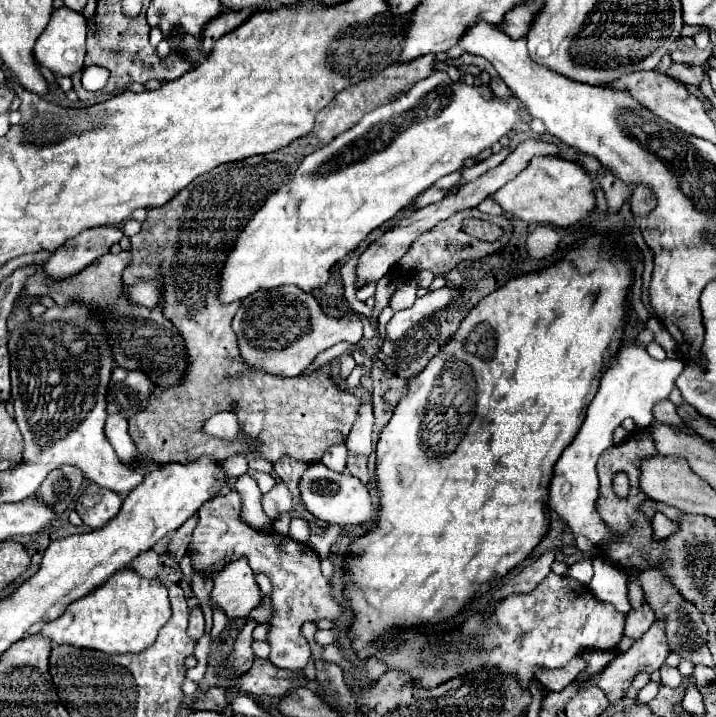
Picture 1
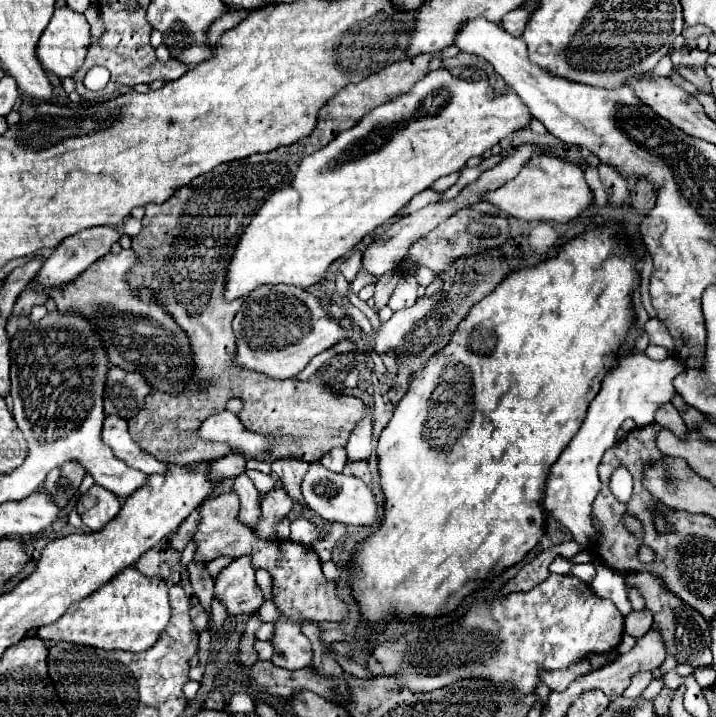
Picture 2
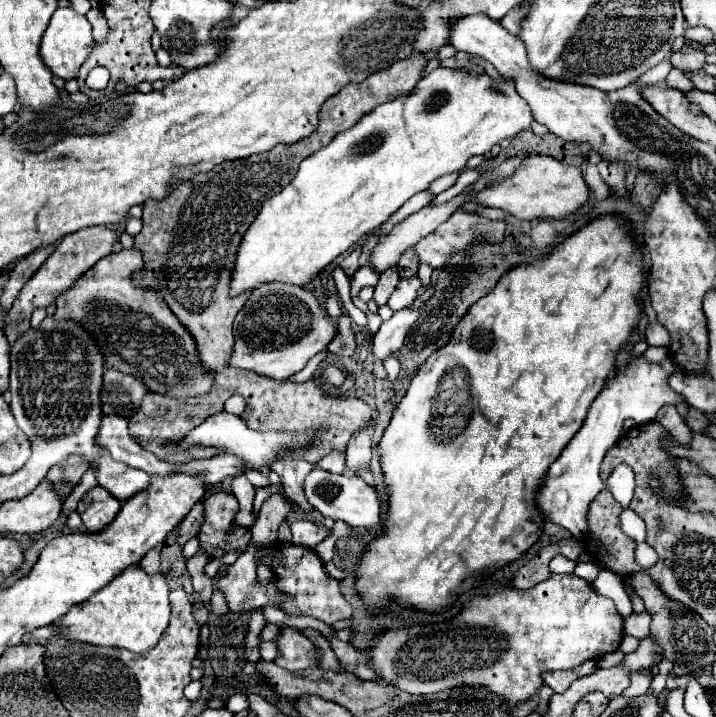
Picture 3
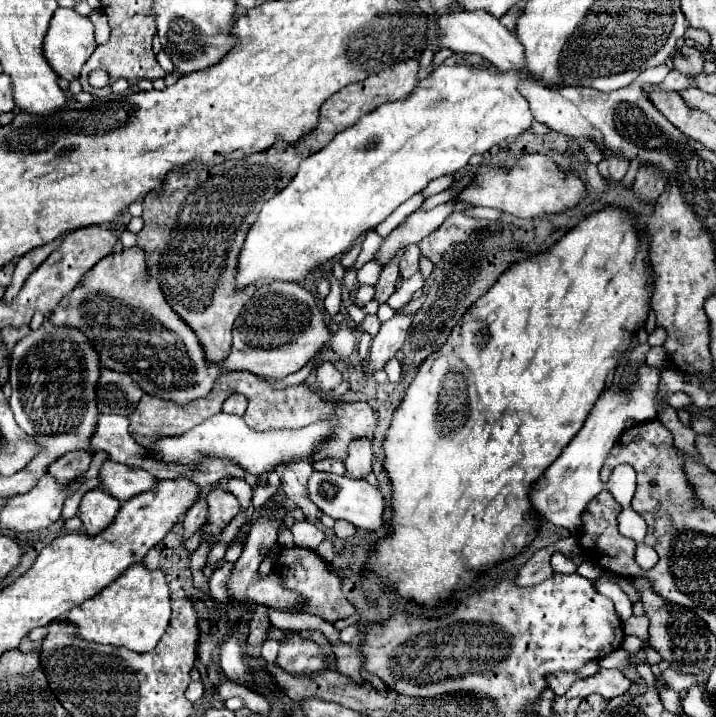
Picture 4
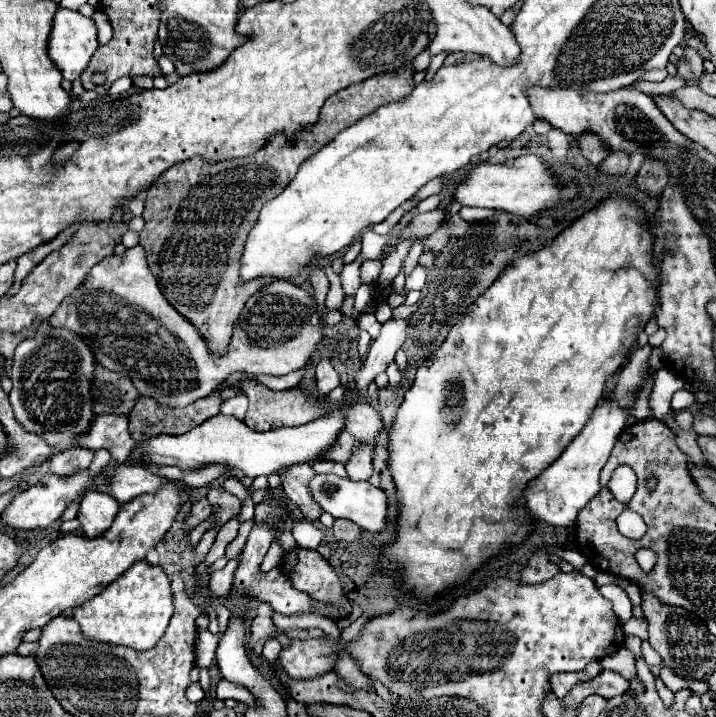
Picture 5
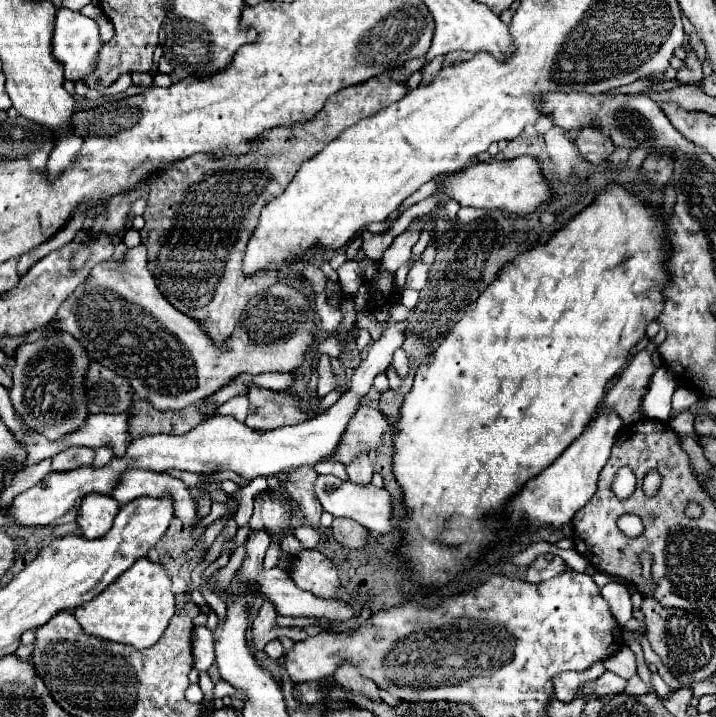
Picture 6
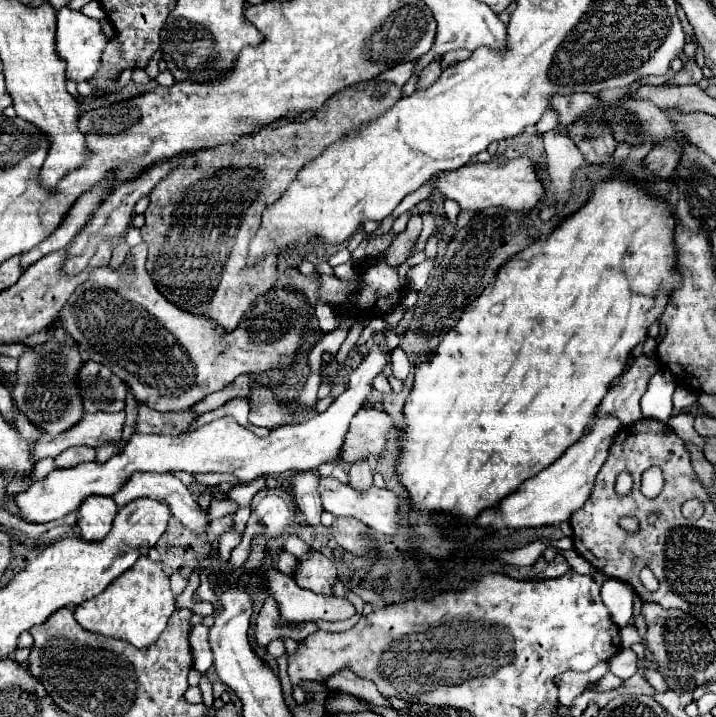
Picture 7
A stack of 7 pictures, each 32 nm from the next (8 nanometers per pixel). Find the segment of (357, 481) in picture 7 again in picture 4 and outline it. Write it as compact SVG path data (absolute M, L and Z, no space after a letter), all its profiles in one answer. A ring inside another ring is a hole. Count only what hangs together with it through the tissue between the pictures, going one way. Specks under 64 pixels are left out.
M368 436L352 440L348 446L348 456L346 456L346 470L352 478L364 478L364 474L372 472L370 468L372 462L372 442Z

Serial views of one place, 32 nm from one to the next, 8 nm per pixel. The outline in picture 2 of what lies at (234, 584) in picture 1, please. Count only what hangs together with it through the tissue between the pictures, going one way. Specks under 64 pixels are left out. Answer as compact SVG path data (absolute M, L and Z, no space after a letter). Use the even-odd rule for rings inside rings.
M248 556L228 564L214 580L214 598L218 598L230 616L252 614L264 602L262 590L254 580L254 570Z

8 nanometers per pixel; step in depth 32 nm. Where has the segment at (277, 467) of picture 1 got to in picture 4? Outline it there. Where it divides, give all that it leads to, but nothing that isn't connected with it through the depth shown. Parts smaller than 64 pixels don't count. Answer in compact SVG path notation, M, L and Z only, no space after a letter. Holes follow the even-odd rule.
M294 460L294 462L284 462L278 464L278 468L274 468L282 480L282 488L286 492L286 496L302 508L302 512L306 514L306 518L316 520L320 516L320 510L308 500L308 494L304 492L304 484L308 480L308 476L312 474L312 464L308 460Z

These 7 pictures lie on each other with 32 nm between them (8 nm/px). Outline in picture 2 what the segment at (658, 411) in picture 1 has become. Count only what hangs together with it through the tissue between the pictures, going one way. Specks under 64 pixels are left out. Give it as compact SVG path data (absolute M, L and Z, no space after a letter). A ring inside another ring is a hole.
M668 402L668 404L662 404L658 410L656 410L656 422L660 426L666 426L670 428L676 436L684 436L686 434L686 424L682 420L682 416L678 414L678 410Z

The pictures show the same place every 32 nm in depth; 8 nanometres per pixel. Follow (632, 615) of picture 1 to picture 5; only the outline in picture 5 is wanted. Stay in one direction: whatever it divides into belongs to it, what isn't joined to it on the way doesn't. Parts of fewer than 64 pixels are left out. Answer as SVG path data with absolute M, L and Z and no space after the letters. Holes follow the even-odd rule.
M630 618L628 622L624 622L622 624L622 628L624 628L624 634L632 634L632 636L638 636L638 638L642 638L642 640L646 640L648 638L648 622L646 622L646 618Z

